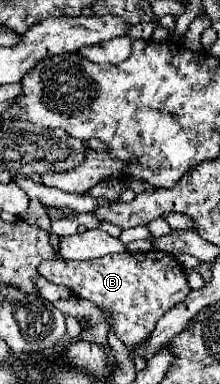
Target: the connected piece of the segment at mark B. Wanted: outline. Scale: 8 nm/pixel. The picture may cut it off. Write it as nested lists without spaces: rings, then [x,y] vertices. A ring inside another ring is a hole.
[[[125,251],[91,261],[53,259],[43,261],[43,265],[39,265],[39,273],[47,281],[69,287],[73,295],[89,299],[101,311],[109,313],[109,321],[115,335],[127,347],[143,345],[151,335],[151,331],[155,329],[157,319],[169,307],[175,307],[189,295],[183,267],[177,263],[173,255],[163,251],[147,251],[147,253]]]

